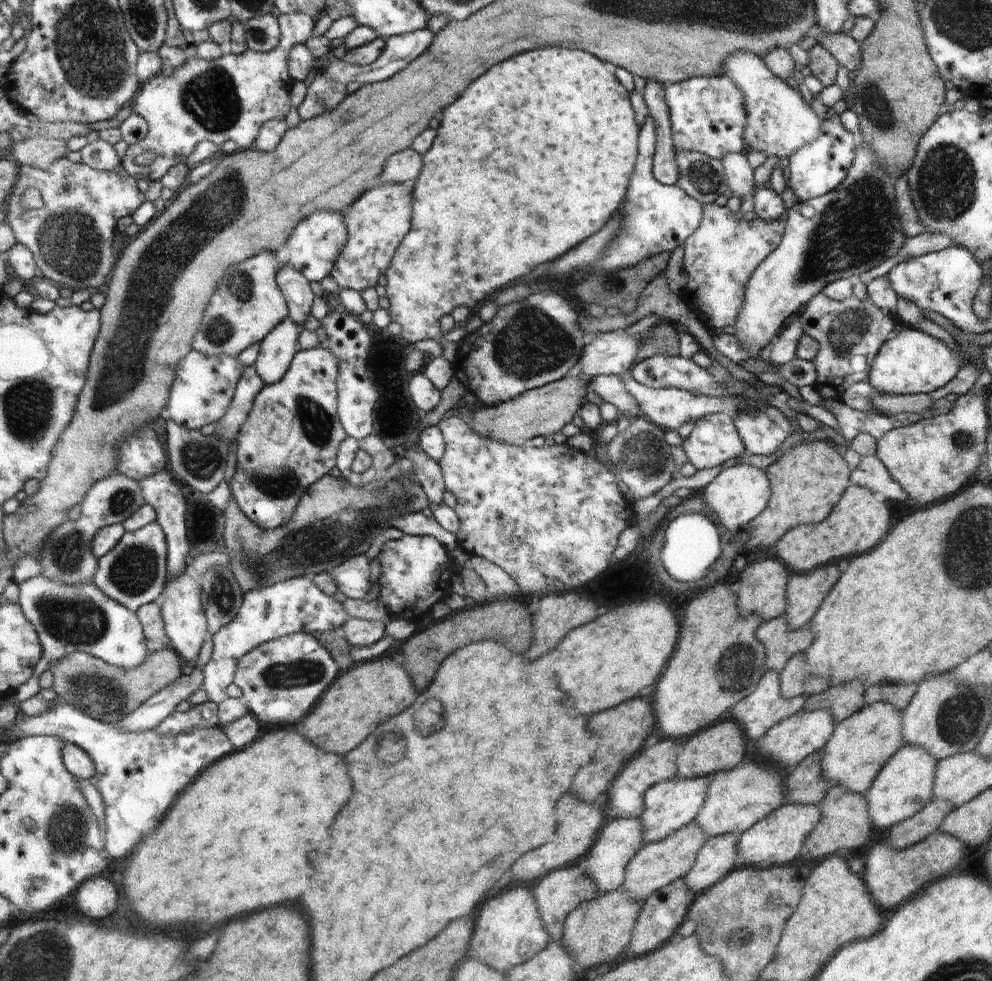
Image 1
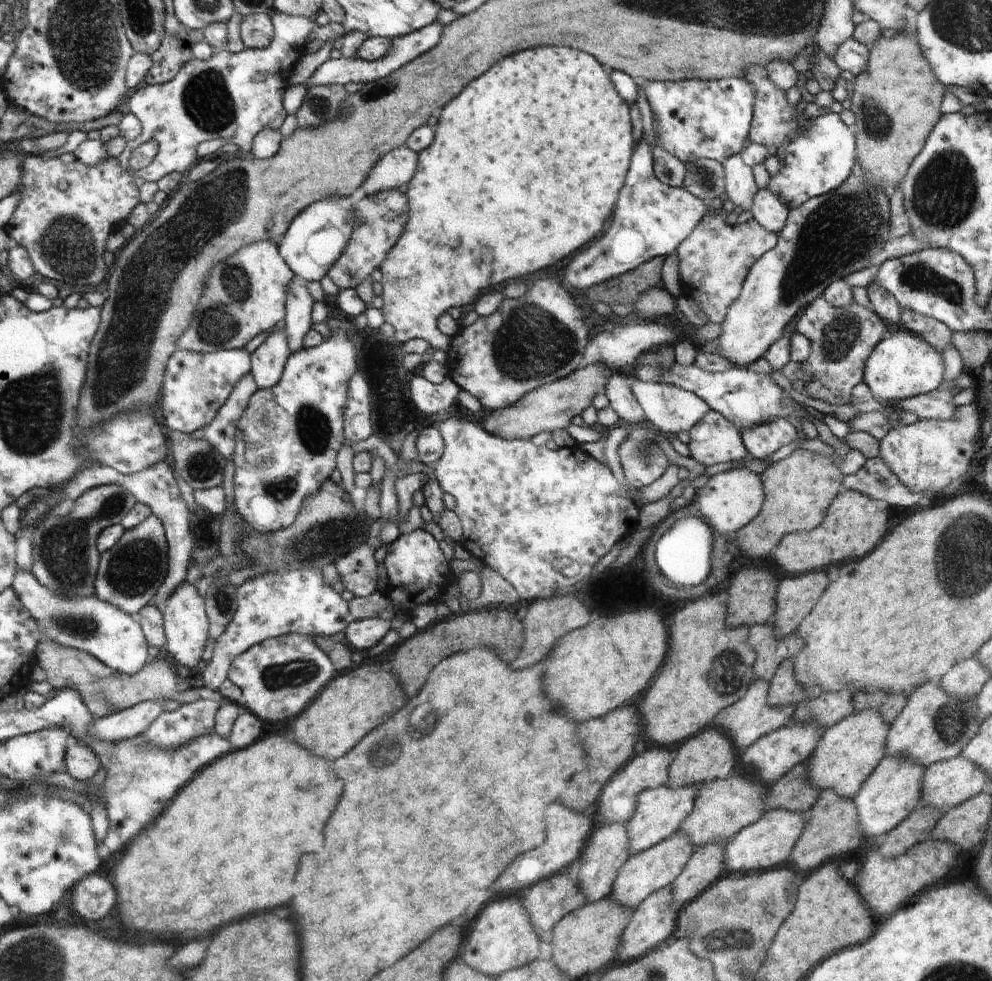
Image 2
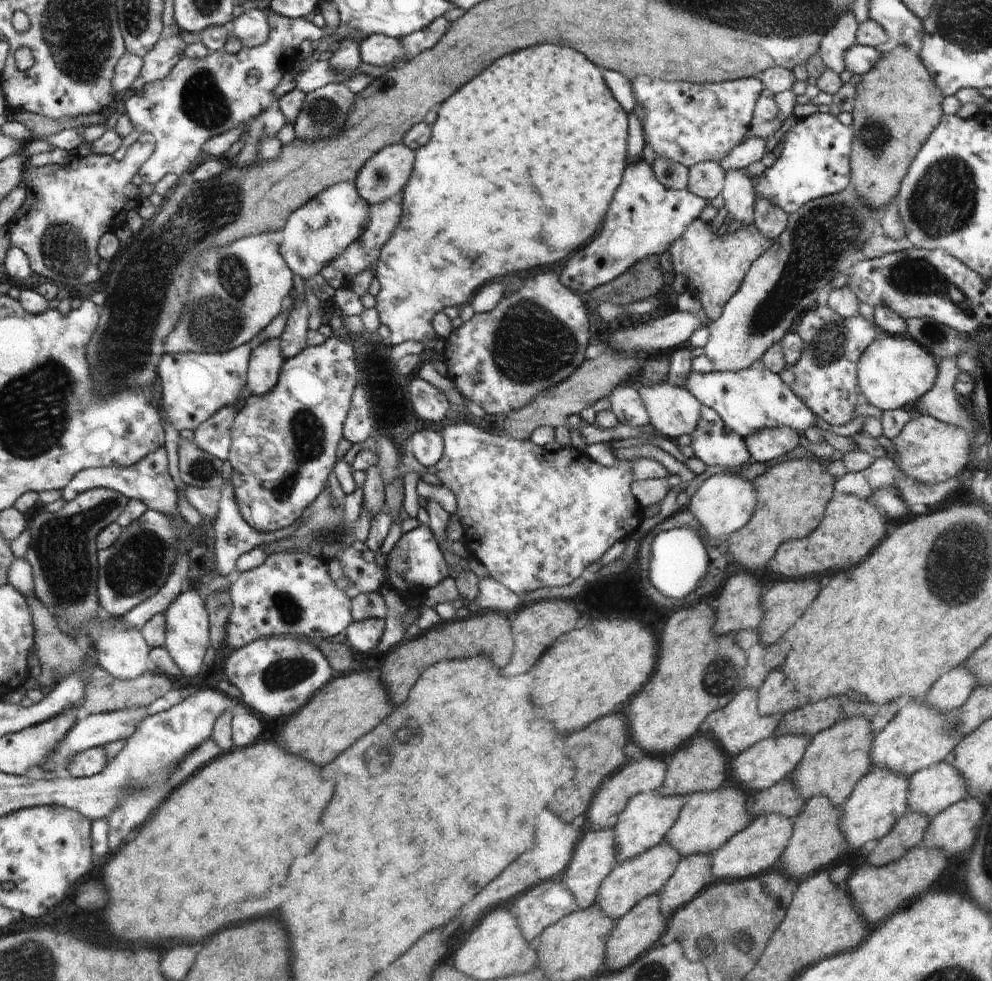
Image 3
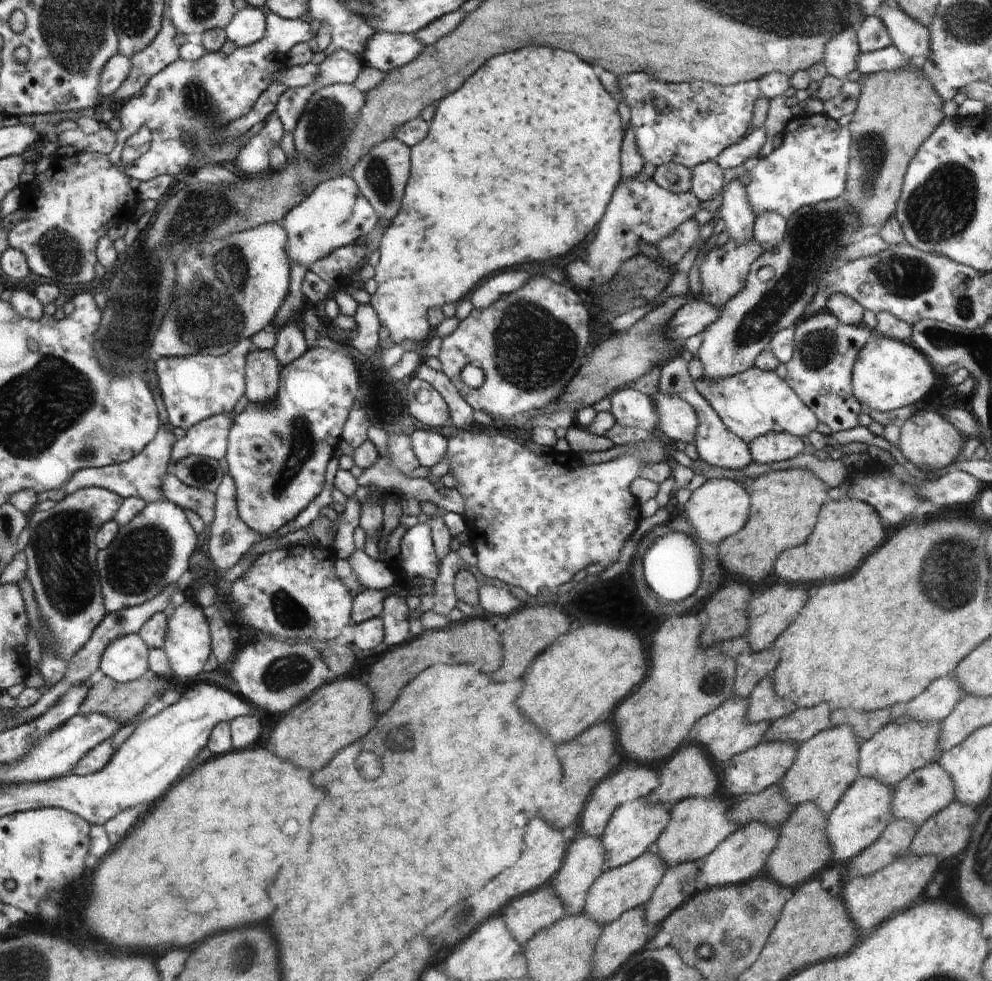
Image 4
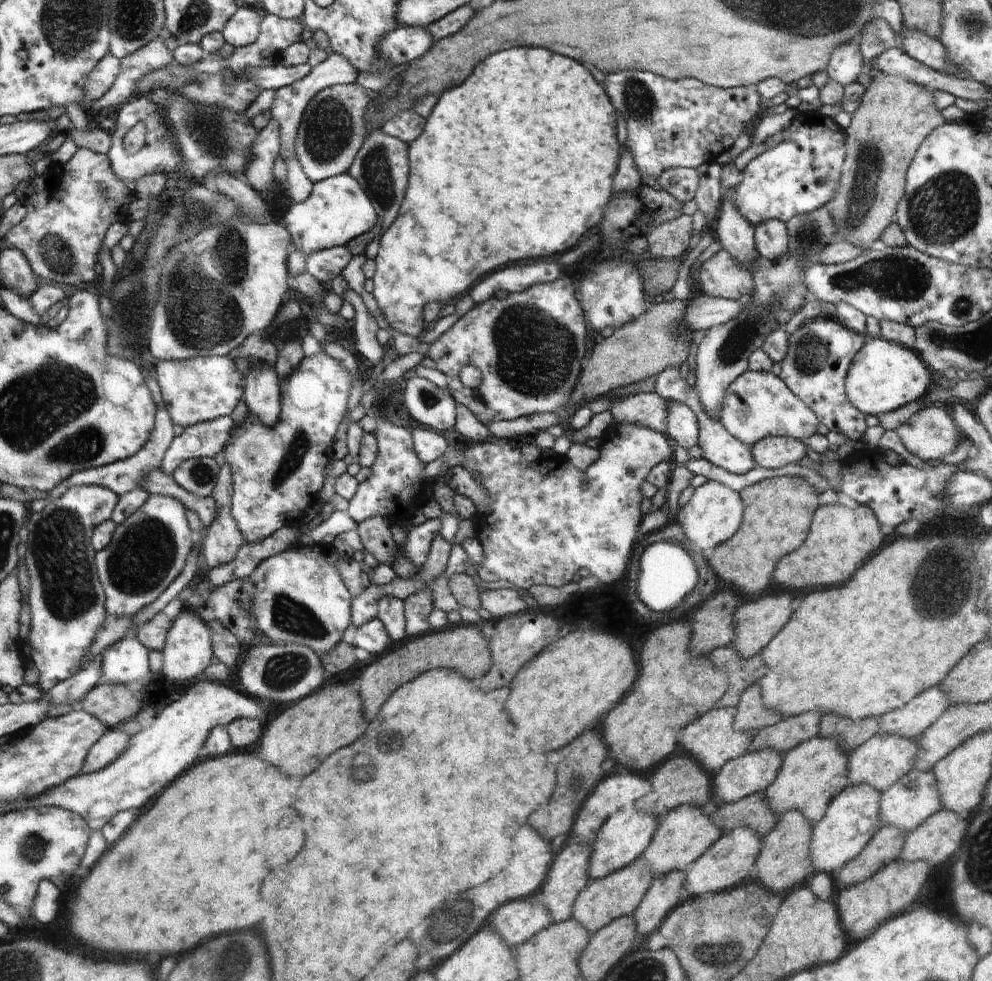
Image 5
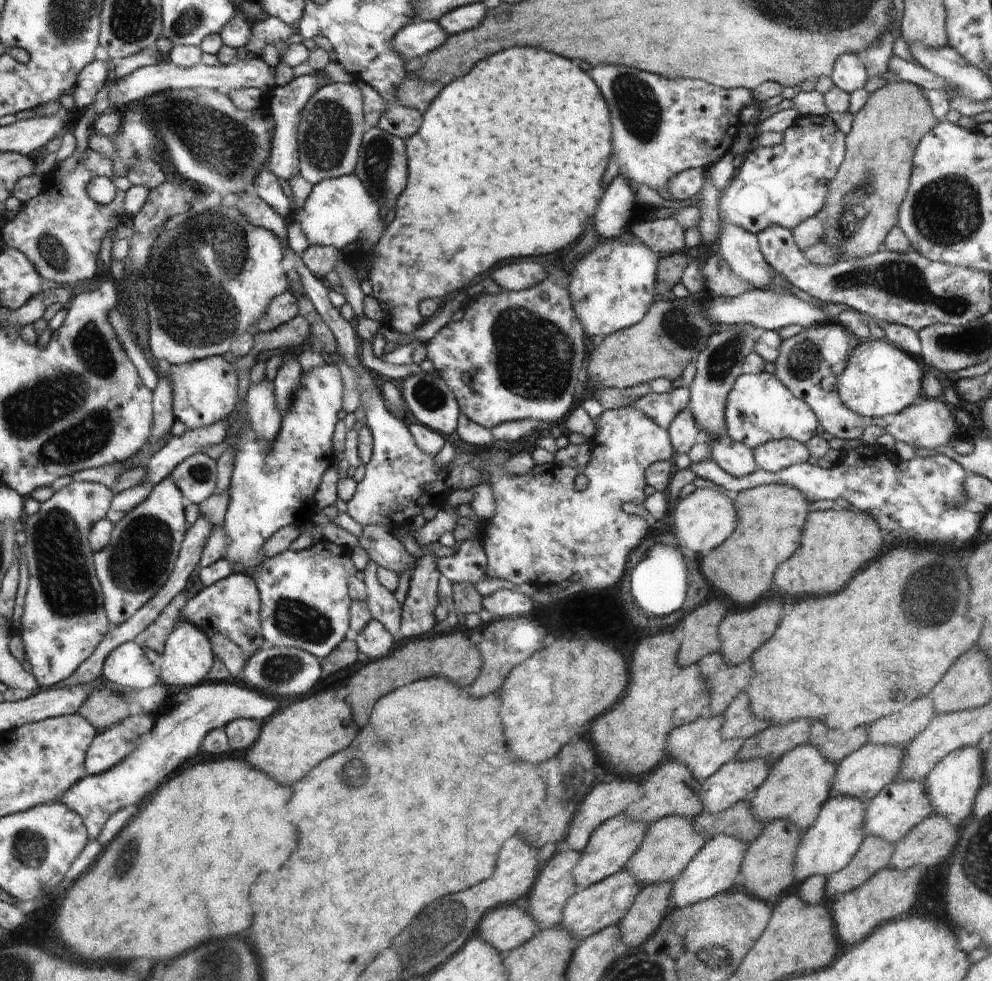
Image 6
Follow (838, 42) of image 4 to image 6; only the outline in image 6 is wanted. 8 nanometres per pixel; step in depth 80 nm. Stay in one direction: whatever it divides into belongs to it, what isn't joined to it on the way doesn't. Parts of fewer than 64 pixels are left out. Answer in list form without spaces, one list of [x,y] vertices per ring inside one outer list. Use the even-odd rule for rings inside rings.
[[[844,52],[834,63],[833,71],[830,72],[830,80],[836,88],[840,88],[846,94],[852,94],[854,90],[864,88],[868,80],[865,64],[860,60],[861,55]]]

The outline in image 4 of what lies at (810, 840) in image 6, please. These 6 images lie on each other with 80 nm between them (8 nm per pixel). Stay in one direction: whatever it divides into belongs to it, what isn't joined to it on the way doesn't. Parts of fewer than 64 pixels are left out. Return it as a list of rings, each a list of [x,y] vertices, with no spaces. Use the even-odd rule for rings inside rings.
[[[860,777],[845,792],[842,800],[833,808],[827,821],[827,839],[833,848],[833,860],[854,858],[866,847],[872,846],[893,822],[894,788],[874,777]]]

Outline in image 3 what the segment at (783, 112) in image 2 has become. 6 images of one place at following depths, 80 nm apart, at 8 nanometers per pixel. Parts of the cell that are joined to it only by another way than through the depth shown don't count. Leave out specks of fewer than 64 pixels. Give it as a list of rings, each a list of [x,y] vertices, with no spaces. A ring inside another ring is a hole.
[[[763,88],[760,98],[756,102],[756,110],[753,112],[751,134],[766,140],[772,137],[784,122],[781,121],[781,114],[774,94],[771,90]]]

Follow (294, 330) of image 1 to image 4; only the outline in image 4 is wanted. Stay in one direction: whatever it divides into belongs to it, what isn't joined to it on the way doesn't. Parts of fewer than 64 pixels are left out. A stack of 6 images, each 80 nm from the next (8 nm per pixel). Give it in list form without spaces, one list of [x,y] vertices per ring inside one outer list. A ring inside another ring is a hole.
[[[273,350],[250,351],[246,363],[245,402],[271,403],[277,395],[281,366]]]

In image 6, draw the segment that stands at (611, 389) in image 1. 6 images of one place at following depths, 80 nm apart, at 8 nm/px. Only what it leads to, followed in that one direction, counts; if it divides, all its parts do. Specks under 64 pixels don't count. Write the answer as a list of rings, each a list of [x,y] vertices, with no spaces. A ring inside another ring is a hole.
[[[682,386],[682,388],[676,388],[665,394],[646,394],[640,400],[636,400],[633,406],[642,414],[646,414],[652,422],[656,422],[660,428],[667,430],[672,424],[672,420],[676,418],[676,414],[686,410],[689,397],[689,386]]]

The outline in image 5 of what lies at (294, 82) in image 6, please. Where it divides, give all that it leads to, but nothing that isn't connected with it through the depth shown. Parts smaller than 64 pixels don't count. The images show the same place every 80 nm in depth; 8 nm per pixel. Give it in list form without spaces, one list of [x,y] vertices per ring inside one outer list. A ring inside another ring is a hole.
[[[329,51],[328,57],[317,66],[312,67],[312,70],[305,77],[302,77],[302,80],[298,80],[298,82],[294,81],[290,86],[276,89],[271,107],[271,116],[281,128],[281,156],[278,157],[286,162],[291,152],[294,151],[294,139],[296,138],[296,132],[298,132],[298,127],[302,120],[303,112],[306,110],[306,106],[308,106],[308,102],[318,92],[329,86],[334,86],[338,83],[356,83],[358,74],[357,68],[354,68],[354,65],[344,55]]]

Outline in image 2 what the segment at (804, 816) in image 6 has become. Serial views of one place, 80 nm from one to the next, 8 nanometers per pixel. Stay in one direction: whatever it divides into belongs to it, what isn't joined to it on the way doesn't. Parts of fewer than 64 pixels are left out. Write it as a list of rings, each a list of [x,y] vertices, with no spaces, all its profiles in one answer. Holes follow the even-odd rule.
[[[878,709],[852,712],[824,729],[818,748],[806,760],[810,784],[822,791],[832,789],[845,799],[854,798],[885,758],[890,730],[889,722]]]

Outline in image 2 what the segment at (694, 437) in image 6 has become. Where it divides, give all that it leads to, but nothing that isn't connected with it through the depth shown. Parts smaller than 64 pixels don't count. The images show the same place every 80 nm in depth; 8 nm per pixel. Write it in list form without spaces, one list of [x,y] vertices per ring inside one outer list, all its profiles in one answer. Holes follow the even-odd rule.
[[[628,379],[629,387],[644,411],[645,418],[656,428],[666,432],[667,436],[676,436],[679,432],[688,433],[702,417],[711,410],[702,397],[668,383],[647,383],[640,379]]]

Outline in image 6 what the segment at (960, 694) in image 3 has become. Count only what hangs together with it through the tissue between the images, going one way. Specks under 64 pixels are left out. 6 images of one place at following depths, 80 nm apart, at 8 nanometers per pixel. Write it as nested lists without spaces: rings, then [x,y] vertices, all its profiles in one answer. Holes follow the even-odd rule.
[[[932,696],[918,698],[898,714],[876,720],[868,730],[868,744],[906,747],[936,716]]]

